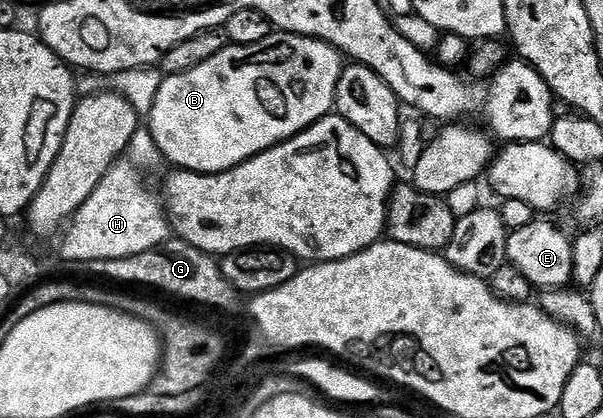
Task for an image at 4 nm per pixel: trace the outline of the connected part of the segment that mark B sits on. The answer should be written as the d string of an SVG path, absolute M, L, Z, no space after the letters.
M274 33L270 37L266 37L266 41L258 41L258 45L250 45L249 47L229 45L222 49L222 53L210 57L210 61L205 61L202 65L190 69L190 73L165 75L162 89L158 89L158 97L154 97L154 109L146 117L146 127L148 123L147 130L154 137L161 156L165 160L169 159L170 162L176 163L172 165L185 171L200 171L204 175L216 175L219 171L228 171L248 159L253 159L254 156L260 155L263 151L269 151L271 147L276 147L285 139L292 139L299 131L304 131L311 123L316 123L329 114L336 101L336 86L341 70L342 56L336 48L320 39L311 39L305 35Z

